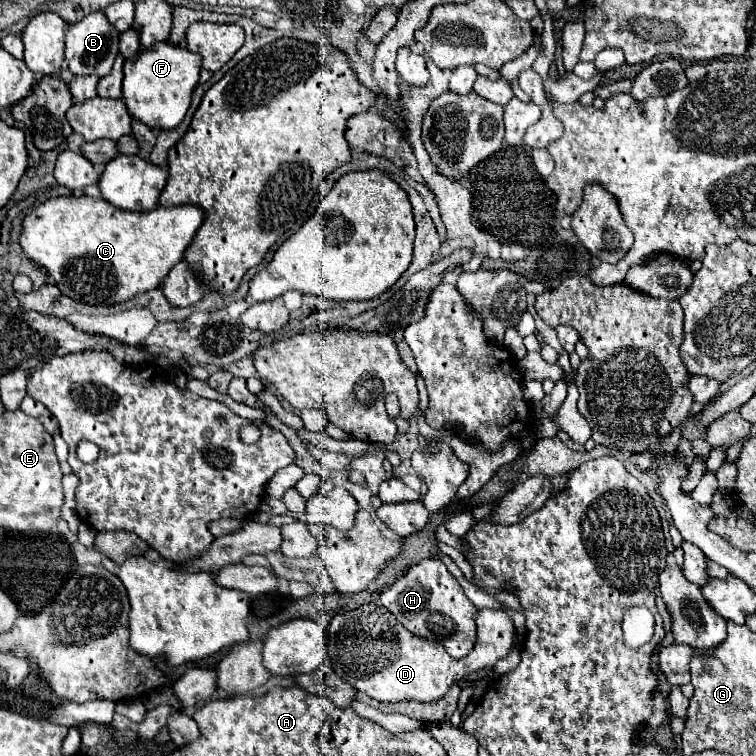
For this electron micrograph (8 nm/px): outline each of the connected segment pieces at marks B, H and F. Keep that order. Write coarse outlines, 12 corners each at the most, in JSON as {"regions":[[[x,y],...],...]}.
{"regions":[[[104,11],[68,25],[74,75],[104,77],[120,53],[120,31]],[[438,559],[412,565],[380,603],[454,659],[478,609]],[[156,43],[124,63],[122,99],[154,129],[178,127],[202,57]]]}

